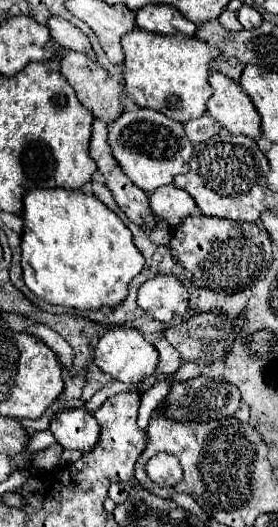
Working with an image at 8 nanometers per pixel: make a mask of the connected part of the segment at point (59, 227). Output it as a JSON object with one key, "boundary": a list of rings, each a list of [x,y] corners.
{"boundary":[[[36,188],[24,196],[24,232],[22,232],[22,270],[26,286],[50,304],[98,310],[102,306],[118,306],[128,296],[130,280],[144,268],[144,258],[132,242],[124,222],[108,210],[96,196],[66,188]]]}

